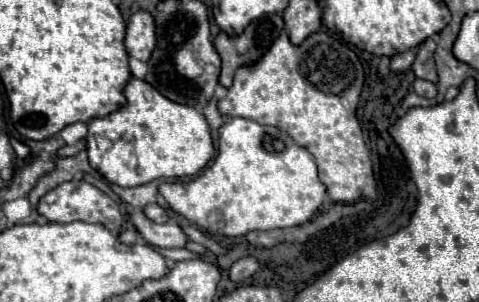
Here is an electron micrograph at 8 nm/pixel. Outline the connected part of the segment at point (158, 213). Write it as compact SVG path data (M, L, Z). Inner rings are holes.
M147 204L147 206L143 208L143 212L145 212L147 218L151 218L151 220L157 222L157 224L169 222L169 214L167 214L159 204Z

